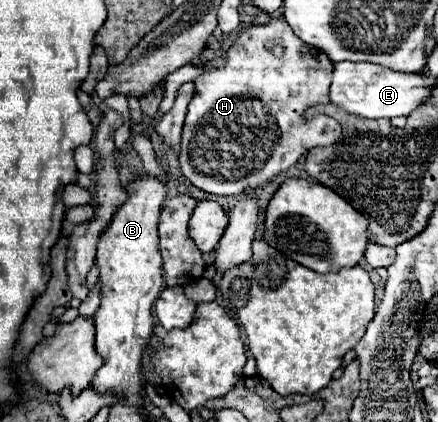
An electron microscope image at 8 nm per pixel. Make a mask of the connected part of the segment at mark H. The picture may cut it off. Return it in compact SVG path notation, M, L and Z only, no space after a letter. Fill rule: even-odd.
M283 18L247 26L227 50L227 64L219 70L205 72L195 80L195 96L189 104L181 136L179 166L183 176L203 192L237 196L247 190L263 188L277 174L289 170L311 148L339 142L342 128L335 125L334 119L318 116L307 121L301 118L305 108L329 102L331 74L331 60L321 50L295 36Z

